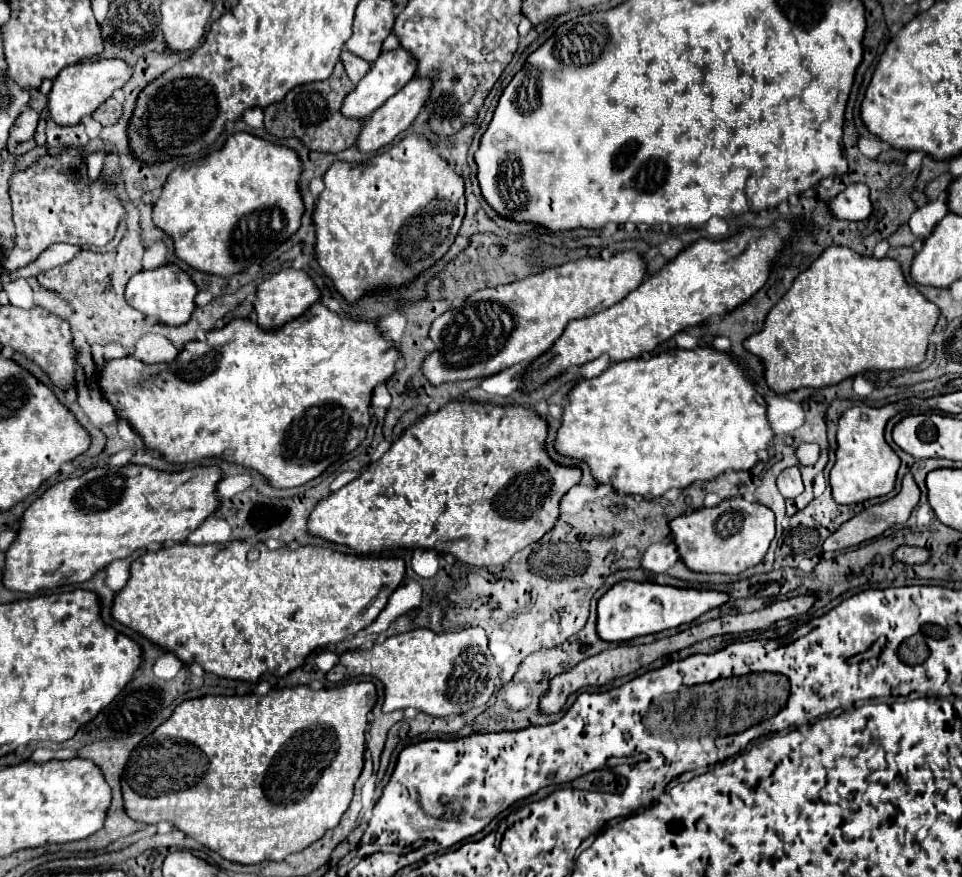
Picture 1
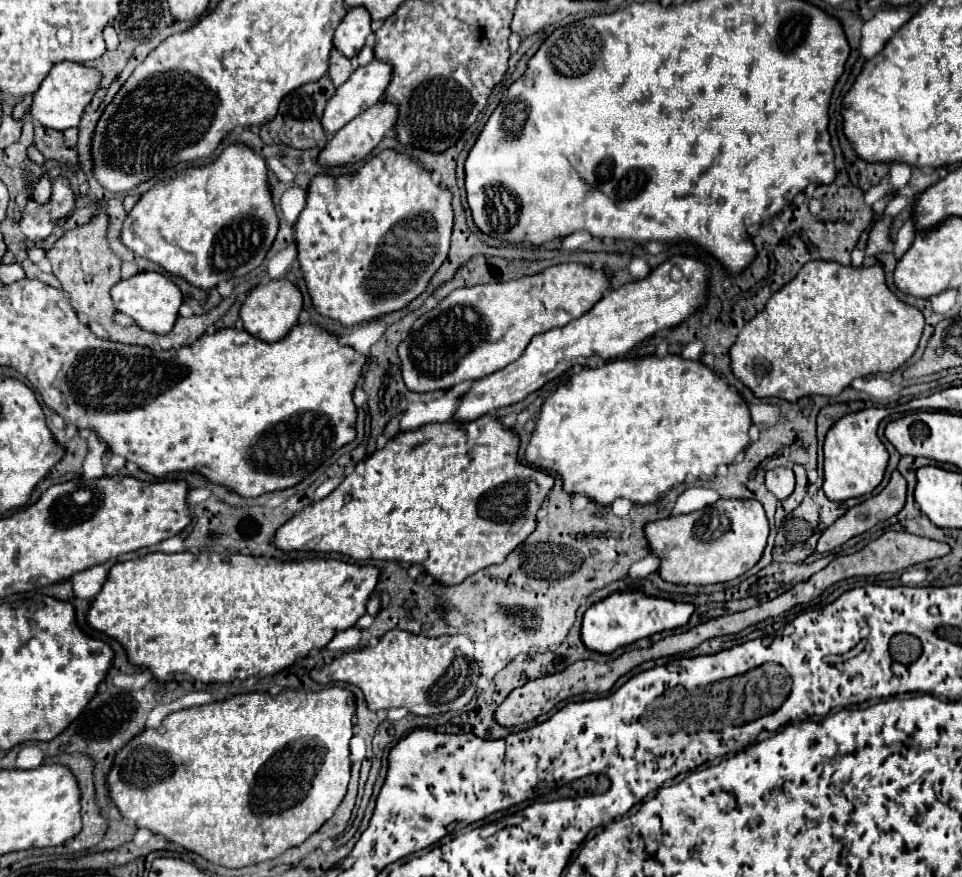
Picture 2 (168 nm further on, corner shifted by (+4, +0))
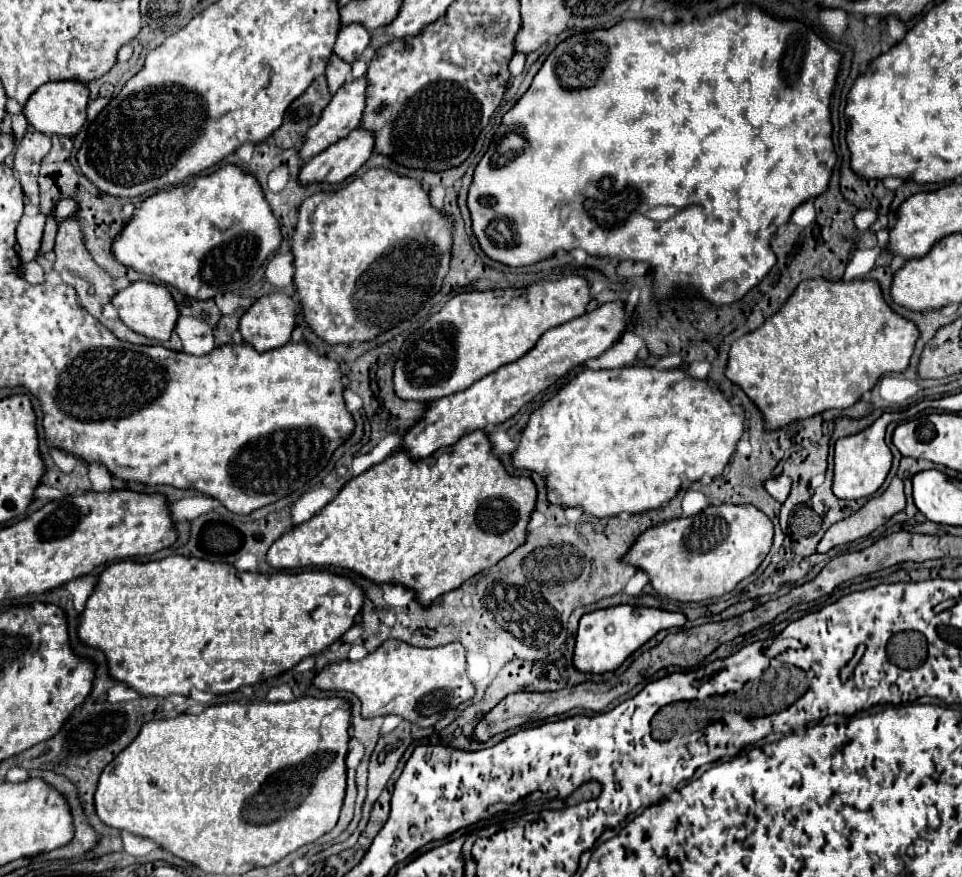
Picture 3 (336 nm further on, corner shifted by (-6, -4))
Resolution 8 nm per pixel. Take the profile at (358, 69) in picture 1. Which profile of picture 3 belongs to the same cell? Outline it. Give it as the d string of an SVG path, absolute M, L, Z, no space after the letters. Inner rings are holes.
M337 55L331 57L329 65L327 65L327 73L325 73L327 81L329 81L329 91L331 95L337 93L337 89L351 77L351 65L345 63L343 59L339 59Z

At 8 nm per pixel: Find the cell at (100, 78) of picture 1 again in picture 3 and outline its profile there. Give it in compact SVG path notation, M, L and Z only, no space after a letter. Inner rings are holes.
M55 81L41 85L25 103L23 115L27 121L45 135L77 135L87 119L89 87L81 81Z

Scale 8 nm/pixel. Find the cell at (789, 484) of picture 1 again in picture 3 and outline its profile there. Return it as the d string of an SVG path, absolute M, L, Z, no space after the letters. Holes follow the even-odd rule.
M777 475L769 481L765 481L765 489L771 497L775 497L779 503L785 503L785 499L791 493L791 477L787 475Z

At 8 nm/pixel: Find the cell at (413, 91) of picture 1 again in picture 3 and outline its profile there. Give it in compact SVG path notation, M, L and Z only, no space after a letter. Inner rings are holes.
M353 129L345 139L333 143L331 147L327 147L325 151L321 151L319 155L315 155L313 159L309 159L301 173L299 173L299 181L303 185L307 183L313 183L313 181L319 181L319 183L341 183L345 181L347 177L351 177L371 155L373 155L373 143L375 143L375 133L369 131L369 129Z

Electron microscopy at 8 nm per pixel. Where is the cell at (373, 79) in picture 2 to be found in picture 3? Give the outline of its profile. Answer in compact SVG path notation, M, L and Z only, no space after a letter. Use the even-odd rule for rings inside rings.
M367 77L347 81L331 99L317 127L309 129L309 137L301 147L301 157L309 159L321 153L325 147L349 135L363 121L363 111L367 105Z

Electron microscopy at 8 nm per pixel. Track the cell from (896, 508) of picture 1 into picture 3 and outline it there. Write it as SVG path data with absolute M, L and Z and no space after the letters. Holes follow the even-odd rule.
M893 477L891 485L879 497L871 497L857 513L831 525L823 535L821 543L817 545L817 551L827 553L837 545L845 545L855 539L861 539L873 533L877 527L881 527L885 519L891 519L895 513L903 509L905 509L903 481L899 477Z

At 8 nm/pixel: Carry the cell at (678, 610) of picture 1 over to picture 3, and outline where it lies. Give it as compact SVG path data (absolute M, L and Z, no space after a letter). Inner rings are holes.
M615 605L609 609L593 611L581 617L577 641L575 641L575 665L585 673L605 673L617 669L633 651L647 643L653 635L663 629L677 629L687 623L683 613L663 611L657 607L633 607L633 605Z

